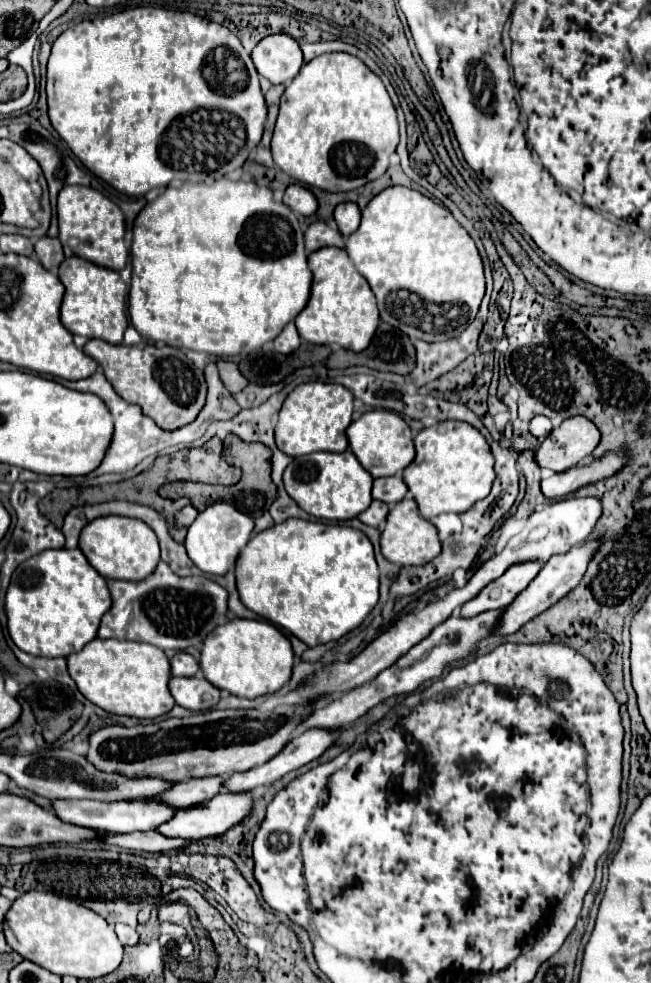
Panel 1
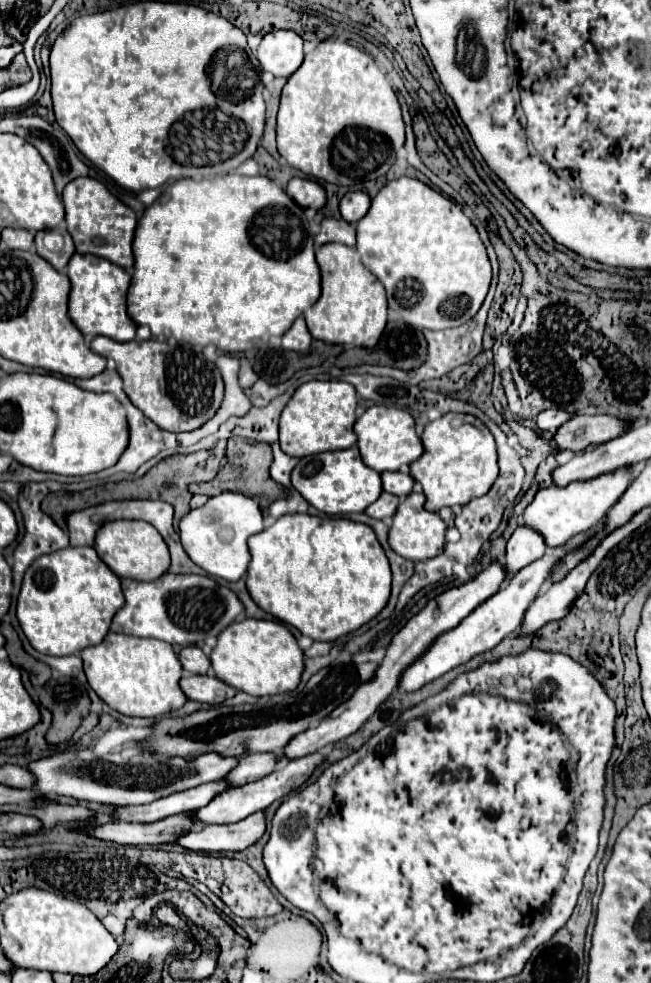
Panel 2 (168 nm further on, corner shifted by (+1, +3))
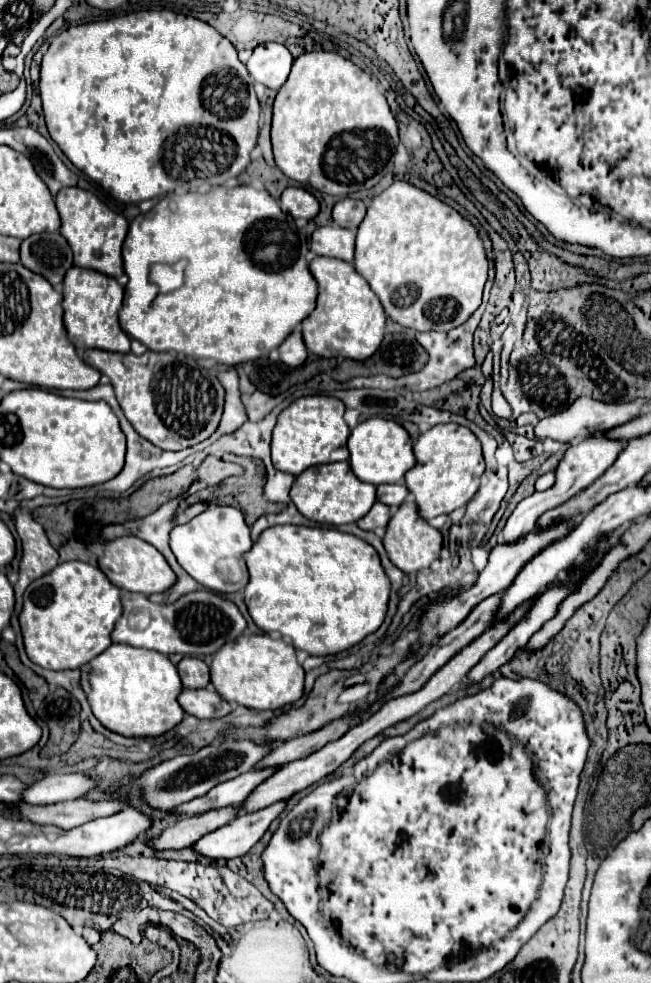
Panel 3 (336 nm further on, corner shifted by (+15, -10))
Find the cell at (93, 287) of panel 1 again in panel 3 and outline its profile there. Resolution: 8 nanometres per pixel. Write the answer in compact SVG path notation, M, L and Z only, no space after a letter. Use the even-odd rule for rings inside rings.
M73 266L63 282L63 308L65 308L65 328L69 334L69 340L75 344L75 348L99 348L109 352L129 352L131 338L123 332L119 324L119 308L123 302L123 286L97 270L79 268Z

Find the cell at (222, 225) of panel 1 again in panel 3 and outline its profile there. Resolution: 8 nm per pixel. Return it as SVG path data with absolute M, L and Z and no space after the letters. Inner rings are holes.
M217 186L211 192L199 194L199 192L189 192L183 196L169 196L163 198L161 202L155 204L155 208L147 214L139 214L131 226L129 226L129 234L125 238L125 244L122 247L123 266L125 266L125 274L129 276L129 282L125 286L125 300L119 310L119 320L121 320L121 328L131 336L137 338L141 344L145 344L149 350L153 352L185 352L189 356L197 356L197 358L213 358L219 364L225 366L237 366L249 360L255 360L267 352L271 352L273 348L277 348L315 308L315 300L317 300L317 282L309 270L307 264L307 236L295 226L295 218L285 214L279 204L269 196L267 190L255 190L251 186L237 186L237 188L225 188L225 186ZM181 258L189 260L189 270L187 270L187 278L185 284L173 292L167 294L157 294L157 298L151 302L149 298L149 266L163 262L163 264L173 264L179 262Z

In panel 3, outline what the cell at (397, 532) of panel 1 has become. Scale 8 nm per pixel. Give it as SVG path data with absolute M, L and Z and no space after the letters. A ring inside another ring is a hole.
M409 498L405 500L397 512L393 514L393 518L387 524L387 534L383 538L383 546L387 550L387 556L391 558L391 562L401 568L403 572L419 572L421 568L429 568L433 560L439 558L439 552L443 548L443 534L429 526L417 512L417 504Z

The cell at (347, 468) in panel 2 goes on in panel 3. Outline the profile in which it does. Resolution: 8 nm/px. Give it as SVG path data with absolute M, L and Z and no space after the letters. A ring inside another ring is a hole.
M331 462L331 464L319 464L307 468L303 474L295 478L295 484L291 488L291 500L297 506L297 510L319 524L349 524L357 522L361 516L365 516L371 506L375 504L375 486L361 482L349 462Z

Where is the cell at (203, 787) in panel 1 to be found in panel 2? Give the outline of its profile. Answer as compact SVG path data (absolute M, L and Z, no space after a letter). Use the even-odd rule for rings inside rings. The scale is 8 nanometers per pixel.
M253 753L253 755L243 757L237 763L235 771L231 771L231 775L225 775L223 779L227 779L227 783L233 783L233 787L241 787L241 785L247 785L251 781L257 781L263 775L271 773L273 769L277 769L279 767L279 761L281 761L281 755Z

